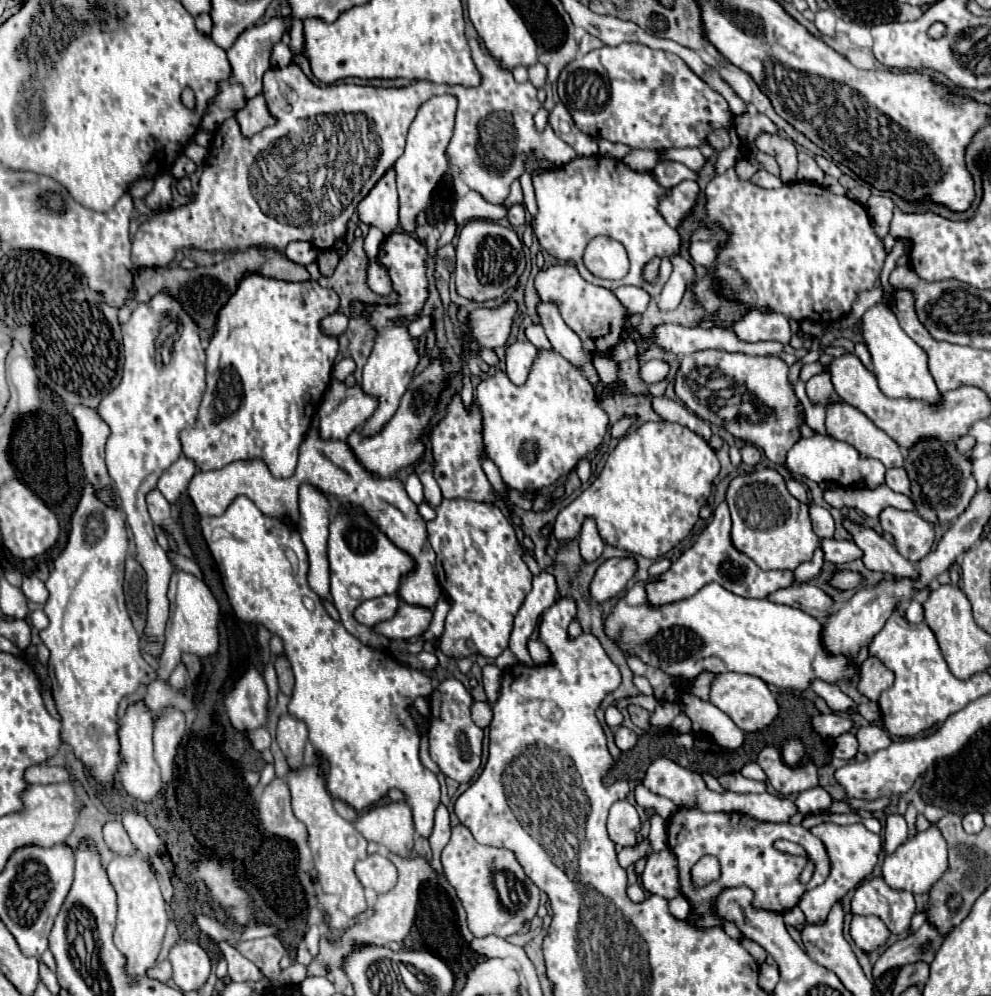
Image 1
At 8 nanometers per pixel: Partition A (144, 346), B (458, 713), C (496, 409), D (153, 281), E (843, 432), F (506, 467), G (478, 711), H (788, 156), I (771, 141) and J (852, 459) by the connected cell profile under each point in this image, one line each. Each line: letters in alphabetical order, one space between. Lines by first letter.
A
B
C F
D
E
G
H I
J

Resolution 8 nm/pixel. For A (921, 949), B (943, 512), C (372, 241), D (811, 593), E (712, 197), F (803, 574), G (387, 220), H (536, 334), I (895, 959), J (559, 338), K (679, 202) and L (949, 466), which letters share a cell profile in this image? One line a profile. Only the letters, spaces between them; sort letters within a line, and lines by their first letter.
A I
B L
C
D
E
F
G
H
J
K

